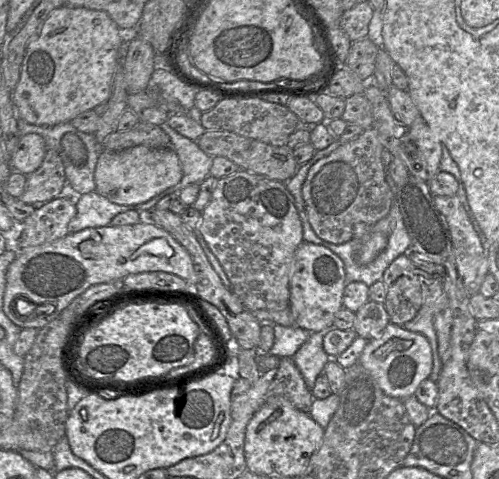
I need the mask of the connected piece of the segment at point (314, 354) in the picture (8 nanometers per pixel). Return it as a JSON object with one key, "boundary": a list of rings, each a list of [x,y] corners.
{"boundary":[[[325,332],[311,333],[307,341],[292,357],[299,369],[305,384],[312,391],[317,377],[323,373],[330,357],[323,348]]]}

